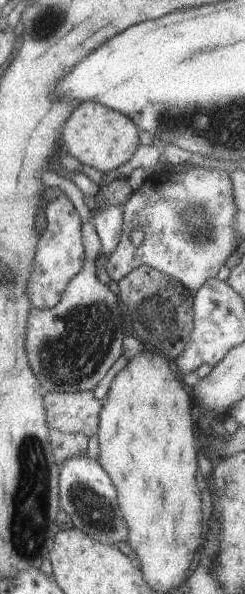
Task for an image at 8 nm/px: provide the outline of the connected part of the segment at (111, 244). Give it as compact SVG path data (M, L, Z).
M119 203L113 207L94 211L94 228L101 246L99 254L104 259L109 258L120 240L122 232L122 207L123 204Z

